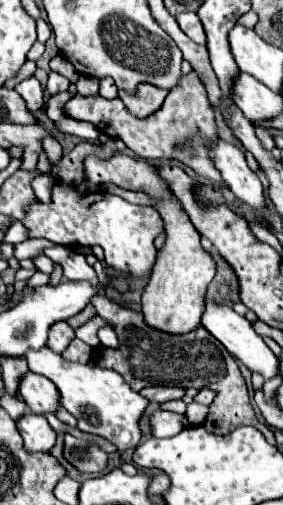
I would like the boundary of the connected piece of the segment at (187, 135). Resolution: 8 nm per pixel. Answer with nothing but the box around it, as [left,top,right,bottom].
[66,71,224,185]

